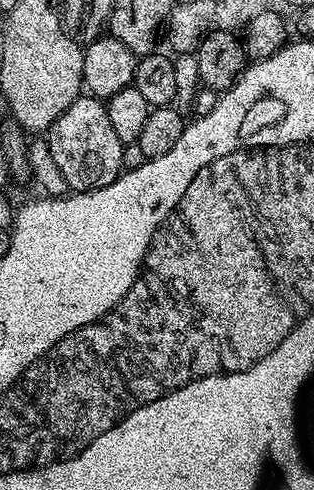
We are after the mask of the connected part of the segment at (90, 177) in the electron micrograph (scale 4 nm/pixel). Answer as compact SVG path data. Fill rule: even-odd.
M75 99L73 105L69 105L69 109L65 109L65 113L61 113L61 117L57 117L55 124L46 132L45 140L52 159L57 161L61 176L65 177L72 192L96 191L108 187L124 170L124 143L119 140L113 124L109 122L107 104L102 99Z

